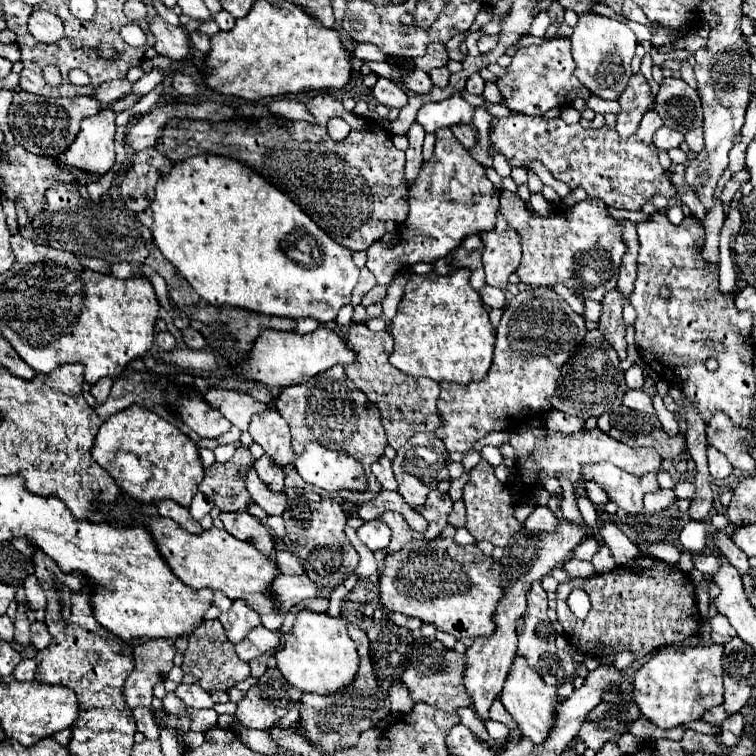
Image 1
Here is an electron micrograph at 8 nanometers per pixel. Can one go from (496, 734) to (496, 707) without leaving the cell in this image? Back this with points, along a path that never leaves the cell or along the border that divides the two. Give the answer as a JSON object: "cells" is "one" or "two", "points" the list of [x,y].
{"cells":"two","points":[[490,719],[503,723],[510,729]]}

